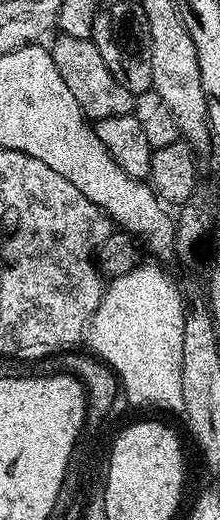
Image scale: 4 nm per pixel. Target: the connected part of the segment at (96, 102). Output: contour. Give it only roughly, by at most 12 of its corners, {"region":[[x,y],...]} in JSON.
{"region":[[64,34],[53,61],[90,121],[132,113],[134,93],[91,38]]}

